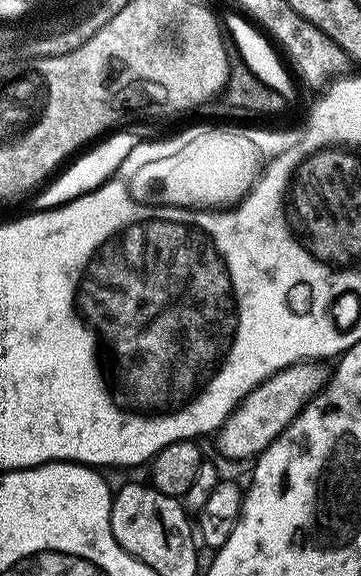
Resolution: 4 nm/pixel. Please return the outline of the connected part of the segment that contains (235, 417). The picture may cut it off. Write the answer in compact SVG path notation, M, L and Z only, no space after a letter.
M299 361L263 379L229 412L220 430L215 432L216 447L228 459L255 460L278 436L300 418L300 410L321 394L330 371L320 361Z

